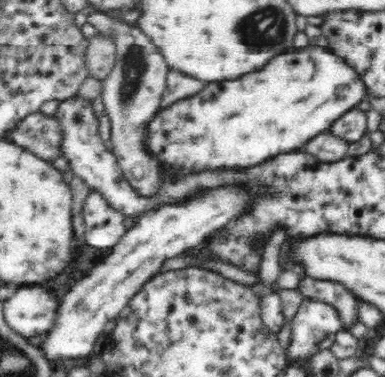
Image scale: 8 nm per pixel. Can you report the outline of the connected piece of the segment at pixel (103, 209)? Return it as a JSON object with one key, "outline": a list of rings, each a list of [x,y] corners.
{"outline":[[[90,193],[81,212],[84,219],[84,240],[92,248],[113,248],[120,243],[122,237],[127,233],[126,215],[112,208],[108,201],[98,193]]]}

